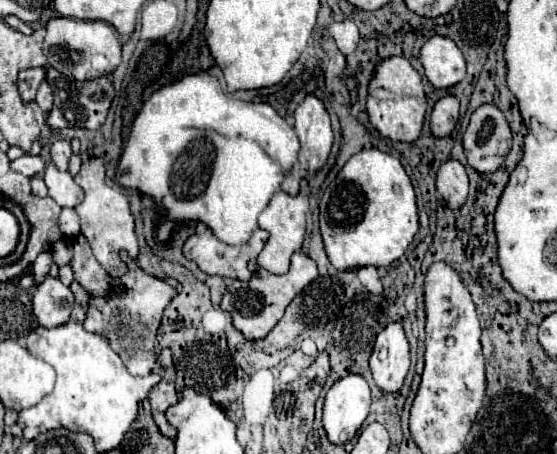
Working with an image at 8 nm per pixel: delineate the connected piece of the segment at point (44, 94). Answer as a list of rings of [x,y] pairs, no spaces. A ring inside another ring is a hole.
[[[44,81],[44,85],[40,85],[34,101],[36,101],[38,107],[42,109],[42,113],[50,113],[50,111],[52,111],[52,89],[48,87],[46,81]]]

